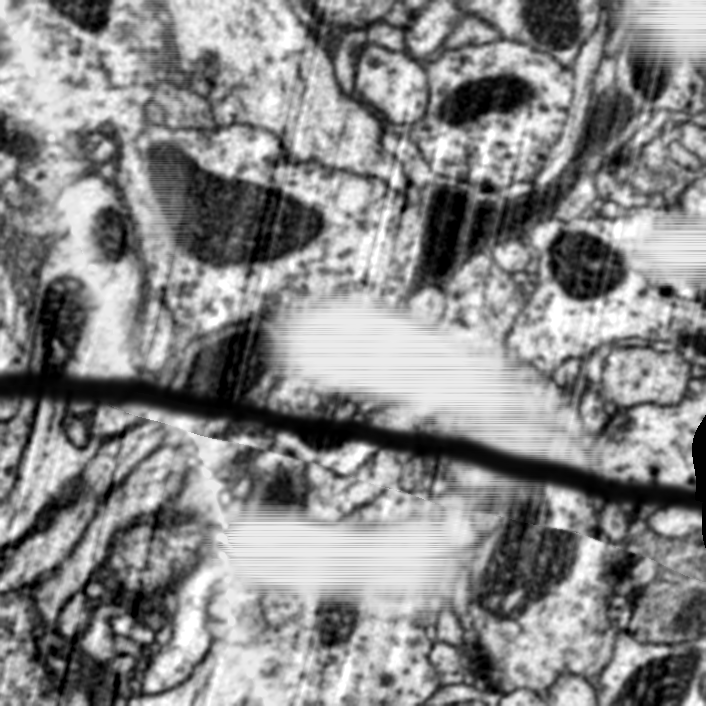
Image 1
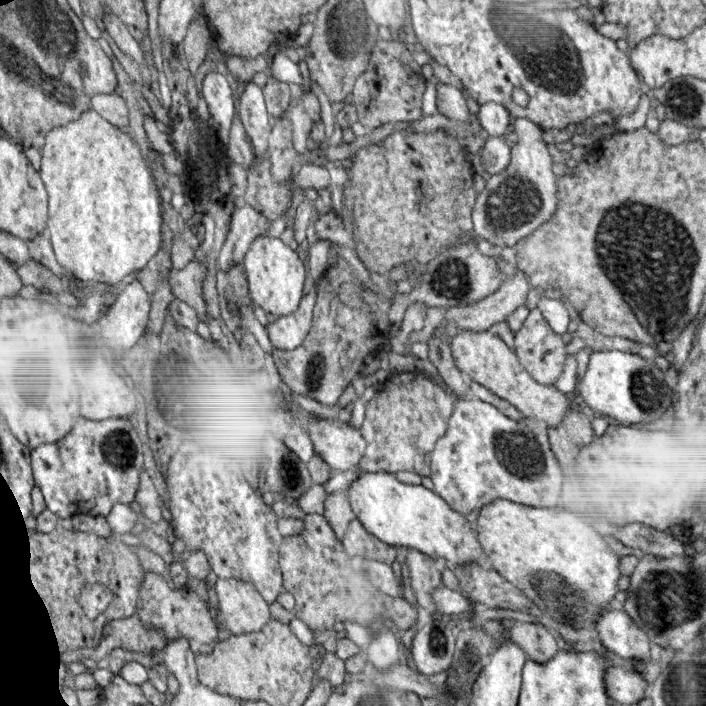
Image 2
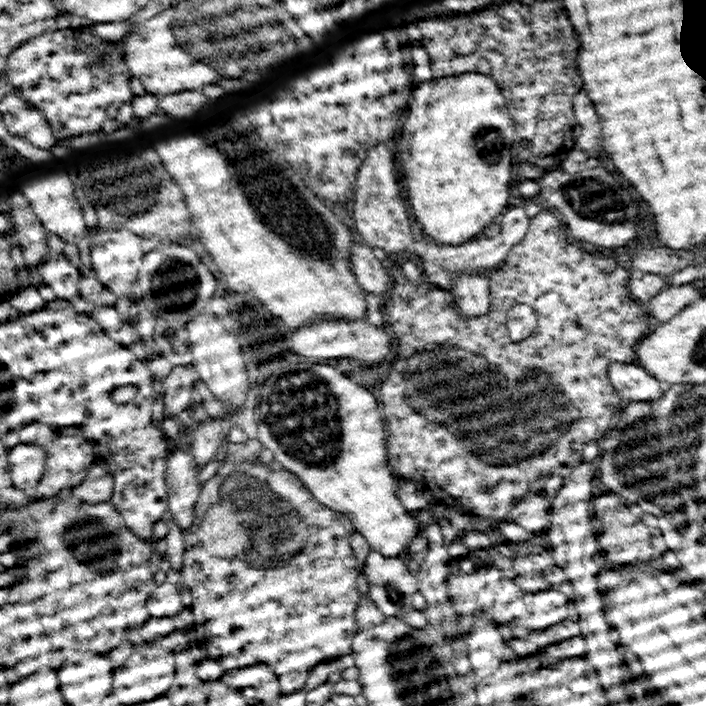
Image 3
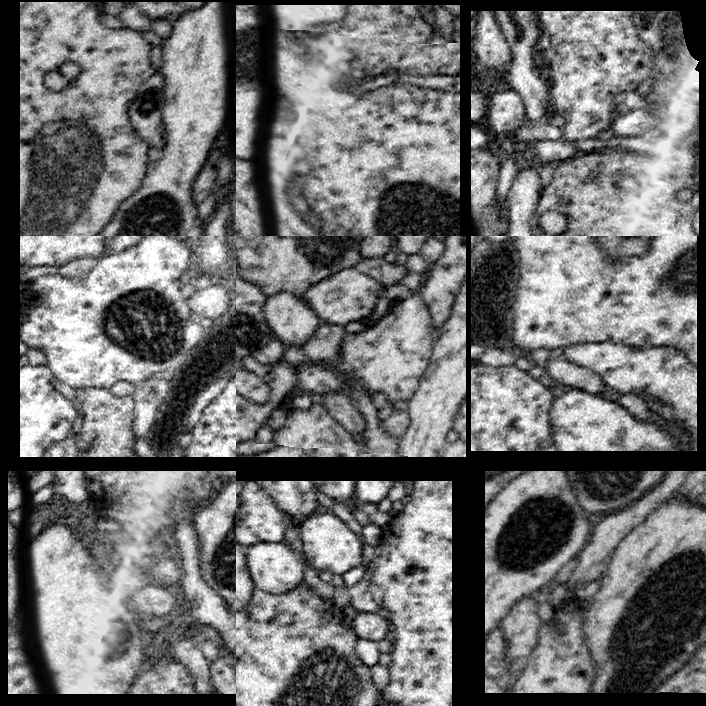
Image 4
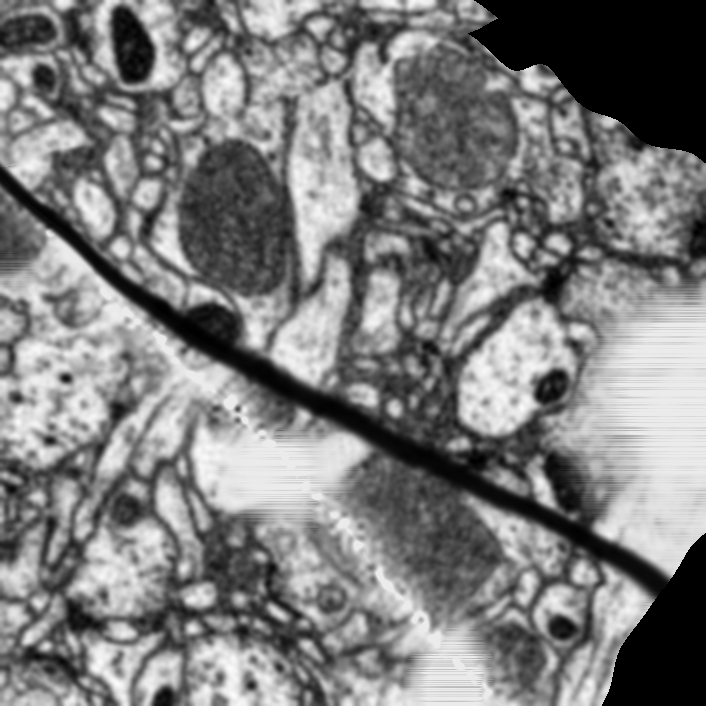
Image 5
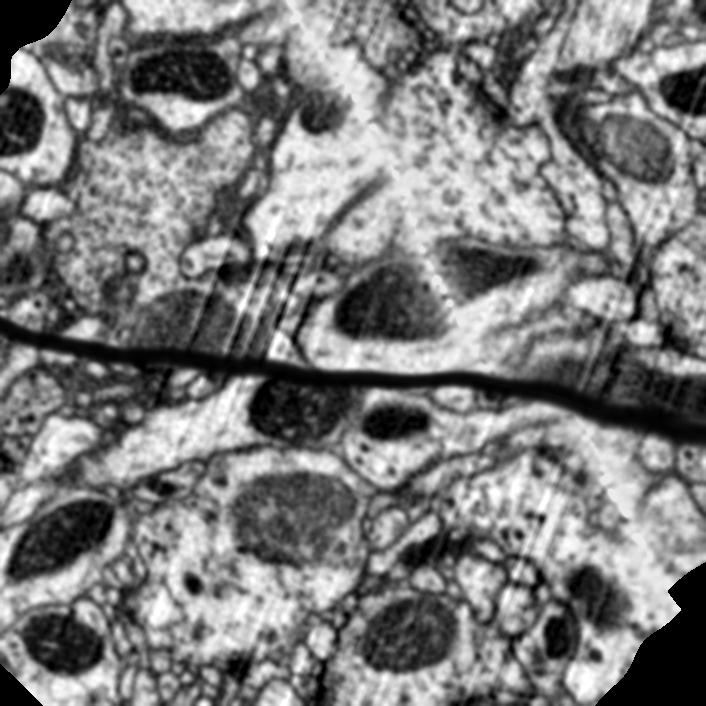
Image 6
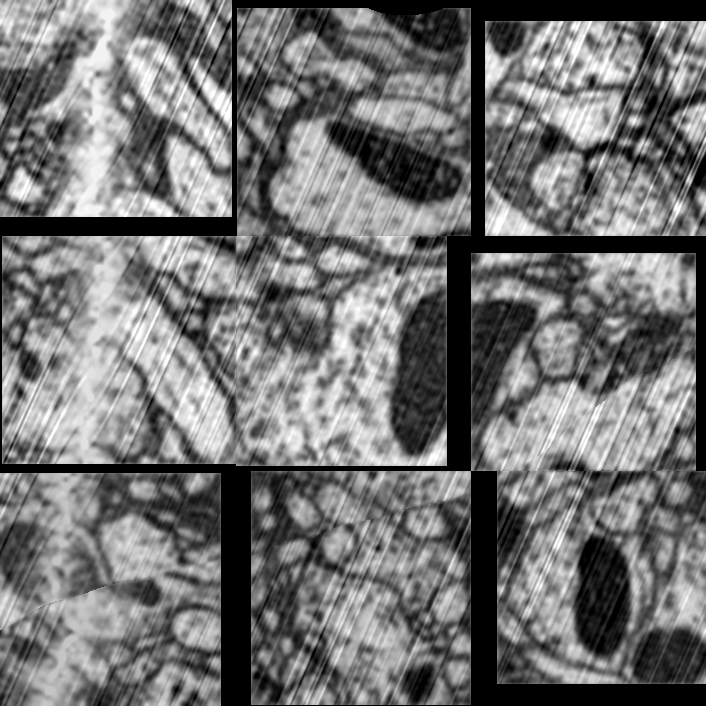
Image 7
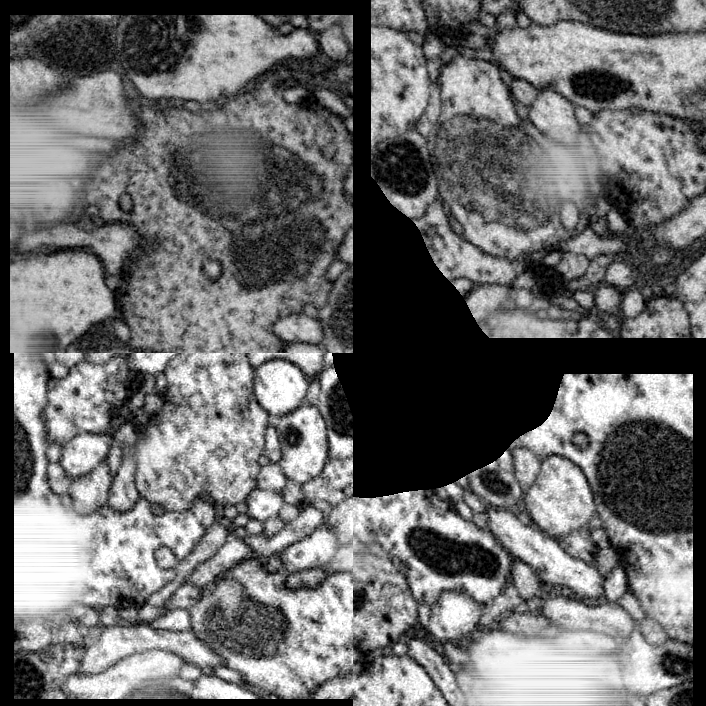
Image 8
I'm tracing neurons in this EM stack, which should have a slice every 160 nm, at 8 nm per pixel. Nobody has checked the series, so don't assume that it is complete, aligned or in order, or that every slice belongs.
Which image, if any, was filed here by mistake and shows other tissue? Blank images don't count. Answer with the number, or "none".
2

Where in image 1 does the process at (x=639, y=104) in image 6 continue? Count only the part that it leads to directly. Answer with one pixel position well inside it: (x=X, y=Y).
(x=397, y=84)

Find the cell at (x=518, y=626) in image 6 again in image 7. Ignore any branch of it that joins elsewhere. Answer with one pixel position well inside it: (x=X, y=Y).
(x=204, y=632)

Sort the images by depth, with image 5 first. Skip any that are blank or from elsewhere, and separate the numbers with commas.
5, 8, 3, 6, 4, 1, 7

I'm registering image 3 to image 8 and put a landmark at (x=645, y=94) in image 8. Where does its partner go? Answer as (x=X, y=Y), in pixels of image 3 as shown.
(x=237, y=144)

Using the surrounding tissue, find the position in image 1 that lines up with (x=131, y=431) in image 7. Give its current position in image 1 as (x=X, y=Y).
(x=410, y=507)

